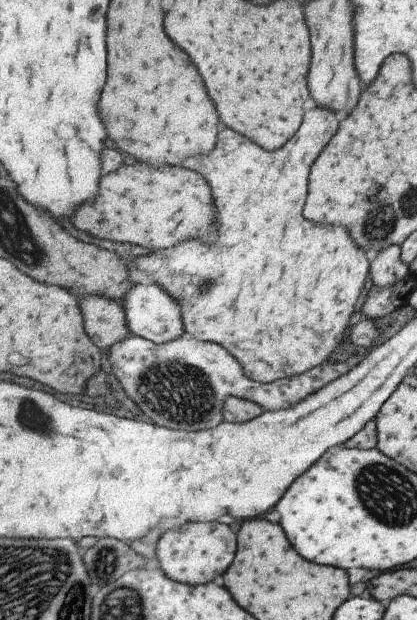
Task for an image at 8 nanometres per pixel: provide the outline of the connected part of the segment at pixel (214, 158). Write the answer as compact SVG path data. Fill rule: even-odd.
M323 107L309 109L307 117L303 119L303 129L299 129L297 137L293 137L287 147L275 151L259 147L233 129L223 129L219 133L219 149L215 149L215 153L191 157L191 161L185 161L183 165L201 171L209 179L217 195L217 203L227 203L225 209L269 209L269 221L219 221L221 235L217 245L185 241L170 249L155 249L127 263L129 271L146 273L153 278L155 284L179 301L187 336L221 343L235 355L235 359L239 359L245 373L261 383L305 373L325 363L335 349L345 345L349 321L371 271L368 257L355 243L351 231L345 225L325 227L303 217L311 165L333 139L337 129L337 113ZM217 163L229 163L229 167L221 167L219 171ZM231 185L235 187L235 191L239 191L237 197L231 197L233 201L239 201L233 203L233 207L229 207Z

